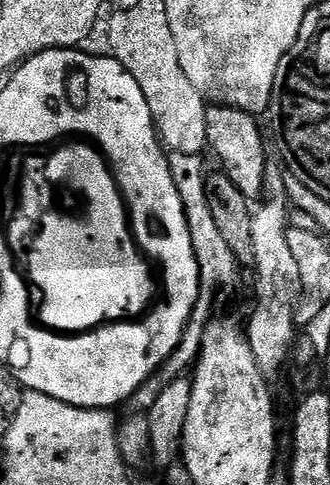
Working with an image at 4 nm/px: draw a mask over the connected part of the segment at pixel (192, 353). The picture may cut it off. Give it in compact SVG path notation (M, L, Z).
M170 153L168 155L168 160L167 163L170 166L170 172L173 173L173 182L175 184L177 184L177 190L178 190L178 195L181 198L181 202L182 202L182 207L185 208L185 216L186 216L186 222L189 224L189 228L190 228L190 238L193 240L193 248L194 248L194 254L195 254L195 259L198 262L198 268L199 268L199 280L200 280L200 284L199 284L199 294L198 294L198 298L195 301L194 304L194 310L191 313L190 316L190 320L189 320L189 324L186 326L186 330L185 332L182 334L182 340L179 342L177 348L174 350L174 352L171 353L171 355L169 357L166 358L165 361L163 361L162 365L159 366L159 368L157 369L157 371L153 374L151 374L149 380L145 380L145 382L143 384L141 384L141 386L138 388L137 392L133 394L133 396L131 396L130 398L127 399L126 403L125 403L125 410L127 414L147 414L149 411L152 410L154 404L157 404L157 401L161 398L161 394L162 392L164 392L165 388L167 388L169 386L169 384L178 381L184 374L182 374L186 369L187 371L195 364L195 362L198 361L198 357L199 357L199 353L202 350L203 347L203 340L204 340L204 334L207 331L208 328L208 324L211 323L211 321L214 321L215 318L215 304L217 302L217 294L219 291L221 292L231 292L233 291L237 284L240 282L241 280L241 267L239 262L236 260L236 256L233 255L233 252L230 251L230 249L228 248L228 246L226 245L226 241L224 239L222 239L222 235L221 232L218 231L218 227L217 227L217 223L214 222L214 217L213 217L213 212L210 211L209 209L209 202L208 202L208 196L207 196L207 187L206 187L206 175L207 175L207 168L205 168L205 164L203 162L204 157L200 154L187 154L187 153Z

